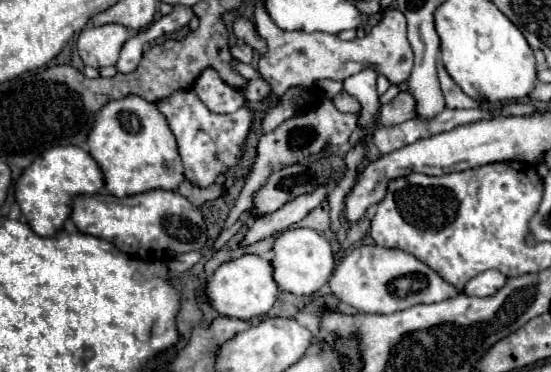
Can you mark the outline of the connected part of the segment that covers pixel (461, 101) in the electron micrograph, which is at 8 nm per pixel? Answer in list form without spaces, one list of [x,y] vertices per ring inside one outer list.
[[[438,64],[438,78],[440,78],[440,86],[442,86],[442,92],[444,92],[444,100],[446,100],[446,106],[448,108],[476,108],[478,102],[468,98],[460,86],[448,76],[446,68],[442,64]]]

